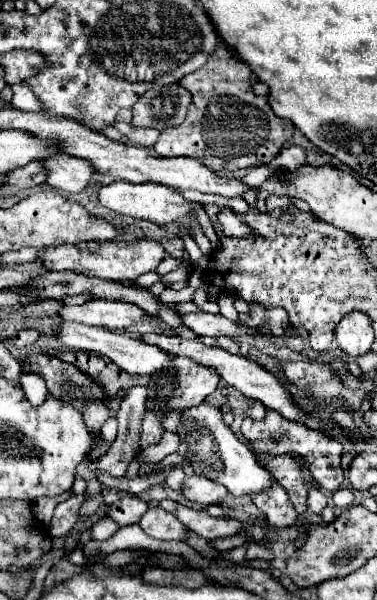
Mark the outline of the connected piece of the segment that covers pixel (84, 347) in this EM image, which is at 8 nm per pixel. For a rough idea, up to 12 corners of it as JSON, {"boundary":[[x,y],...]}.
{"boundary":[[62,321],[66,349],[106,355],[132,375],[152,375],[168,353],[126,333]]}

